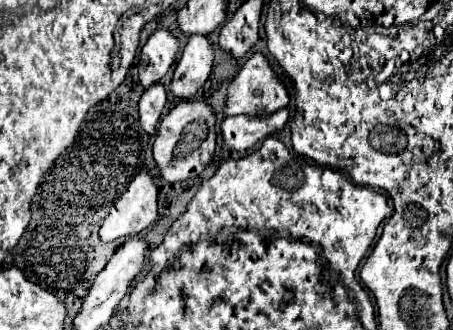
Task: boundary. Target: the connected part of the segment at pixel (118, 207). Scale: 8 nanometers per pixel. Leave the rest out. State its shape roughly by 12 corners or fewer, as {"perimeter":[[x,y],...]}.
{"perimeter":[[148,169],[112,205],[100,227],[110,243],[140,235],[158,217]]}

